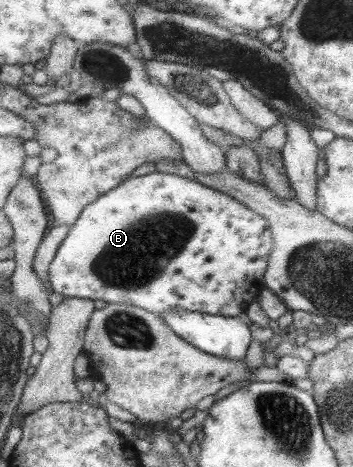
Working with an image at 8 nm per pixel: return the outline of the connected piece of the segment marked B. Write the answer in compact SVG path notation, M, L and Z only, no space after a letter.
M158 173L133 177L128 179L118 189L103 195L98 201L89 205L83 216L73 226L69 237L53 260L50 269L50 281L54 291L67 295L69 298L81 297L85 299L103 299L109 304L131 304L151 310L162 316L163 312L178 312L187 310L190 312L210 313L227 317L244 317L249 304L255 300L260 289L264 288L263 276L268 268L268 261L273 250L272 231L268 227L268 221L255 214L237 199L202 185L193 179L185 179L173 173Z

